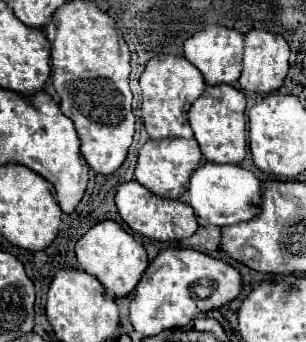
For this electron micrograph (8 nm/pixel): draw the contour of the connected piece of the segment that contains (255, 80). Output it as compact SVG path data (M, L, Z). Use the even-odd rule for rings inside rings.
M252 30L244 36L244 60L240 86L248 92L276 92L288 74L290 48L286 40L272 32Z

